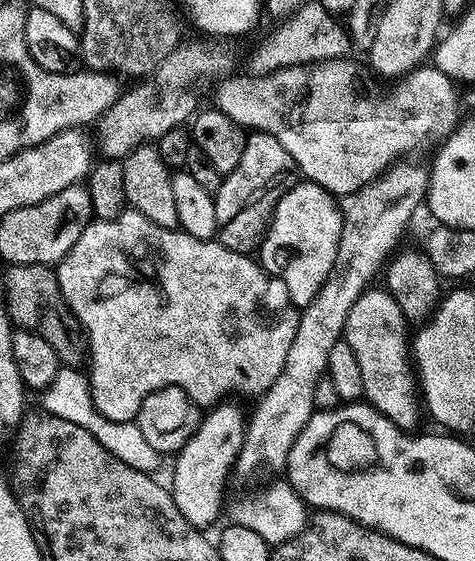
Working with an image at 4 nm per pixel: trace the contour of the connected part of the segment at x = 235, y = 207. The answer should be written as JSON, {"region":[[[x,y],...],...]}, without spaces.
{"region":[[[250,131],[245,138],[239,166],[228,172],[215,193],[215,238],[220,244],[227,246],[227,250],[256,253],[265,238],[265,231],[269,228],[269,220],[279,198],[283,198],[286,190],[298,183],[298,180],[295,158],[291,158],[291,154],[283,150],[279,138],[266,132]]]}

